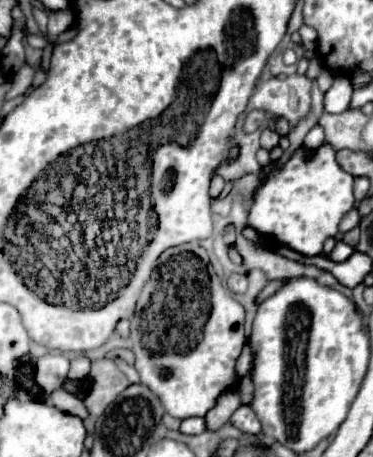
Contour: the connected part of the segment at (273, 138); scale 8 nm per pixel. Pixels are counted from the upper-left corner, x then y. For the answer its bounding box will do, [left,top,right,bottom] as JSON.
[261,129,279,151]

